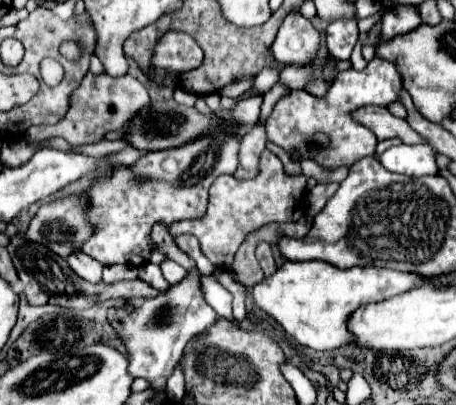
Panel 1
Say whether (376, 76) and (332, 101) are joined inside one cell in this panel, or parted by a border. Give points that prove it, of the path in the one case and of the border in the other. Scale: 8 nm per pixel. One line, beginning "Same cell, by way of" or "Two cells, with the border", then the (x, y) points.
Same cell, by way of (368, 91), (355, 88)

